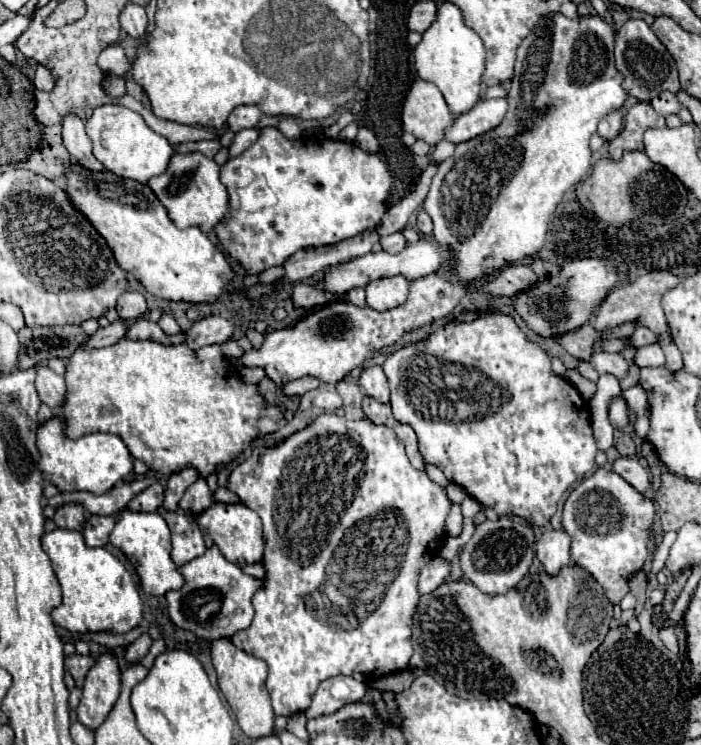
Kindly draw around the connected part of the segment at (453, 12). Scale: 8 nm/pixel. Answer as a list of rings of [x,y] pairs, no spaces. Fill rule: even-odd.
[[[450,1],[436,5],[434,23],[422,33],[422,41],[414,49],[416,76],[434,83],[450,105],[452,113],[470,111],[480,99],[480,77],[484,73],[484,43],[474,29],[464,23],[462,11]]]

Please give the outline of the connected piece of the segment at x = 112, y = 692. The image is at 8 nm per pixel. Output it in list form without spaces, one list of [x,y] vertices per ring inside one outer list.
[[[104,653],[96,659],[96,663],[86,675],[82,699],[76,709],[78,721],[88,725],[90,729],[98,729],[98,725],[102,725],[110,709],[114,707],[118,693],[120,693],[118,661],[112,653]]]

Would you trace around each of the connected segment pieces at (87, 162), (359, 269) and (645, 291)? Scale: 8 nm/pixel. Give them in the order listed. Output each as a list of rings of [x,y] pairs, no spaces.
[[[64,117],[62,139],[64,147],[78,165],[88,171],[106,171],[106,167],[92,155],[92,143],[84,131],[84,121],[80,117]]]
[[[420,239],[418,243],[410,243],[402,253],[398,255],[390,255],[390,253],[368,253],[368,255],[362,255],[362,257],[356,257],[356,259],[350,259],[342,265],[336,265],[336,267],[330,267],[326,269],[324,277],[320,281],[316,281],[318,289],[326,291],[326,293],[332,293],[336,297],[348,293],[350,289],[354,287],[366,287],[370,281],[374,279],[382,279],[382,277],[394,277],[394,275],[404,275],[406,279],[410,281],[416,281],[420,277],[426,277],[430,273],[436,273],[438,271],[438,265],[440,263],[448,263],[448,259],[452,259],[452,249],[450,247],[440,247],[436,241],[432,239]]]
[[[654,271],[654,273],[648,273],[648,275],[638,277],[630,285],[624,285],[624,287],[614,289],[606,297],[606,301],[598,307],[598,311],[596,311],[596,329],[608,329],[608,327],[622,325],[626,321],[638,321],[640,325],[652,329],[658,335],[658,345],[662,347],[662,351],[666,355],[666,369],[670,373],[680,371],[682,369],[682,355],[680,355],[678,347],[672,341],[670,329],[668,329],[668,323],[666,323],[666,317],[664,317],[664,311],[662,311],[662,305],[660,305],[662,295],[668,289],[672,289],[674,285],[678,285],[678,283],[680,283],[680,279],[674,273],[670,273],[670,271]]]

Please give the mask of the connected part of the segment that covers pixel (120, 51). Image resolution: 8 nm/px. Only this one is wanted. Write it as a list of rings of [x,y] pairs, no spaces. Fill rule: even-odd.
[[[108,45],[100,57],[98,57],[98,65],[102,71],[106,71],[108,75],[118,75],[118,77],[124,77],[130,67],[132,67],[132,61],[130,57],[126,55],[124,47],[120,45]]]

